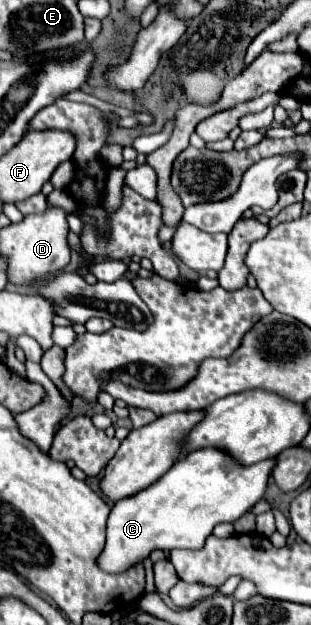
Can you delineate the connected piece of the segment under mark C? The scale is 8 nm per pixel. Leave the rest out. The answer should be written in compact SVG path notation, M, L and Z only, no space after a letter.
M219 449L187 453L153 485L115 503L107 519L107 545L99 567L121 573L149 557L153 549L201 549L215 525L237 521L263 499L273 467L275 457L245 467Z

